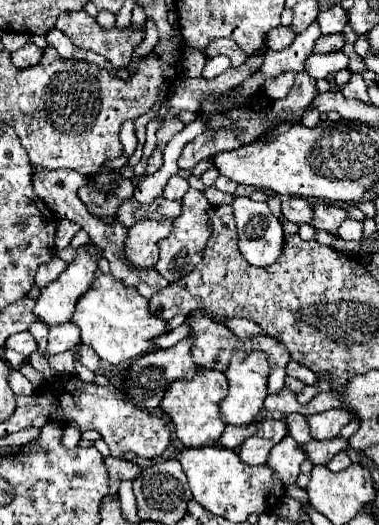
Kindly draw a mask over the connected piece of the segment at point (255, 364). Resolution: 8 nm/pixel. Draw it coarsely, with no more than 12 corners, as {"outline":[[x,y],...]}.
{"outline":[[234,352],[226,370],[226,424],[246,426],[266,398],[268,360]]}

